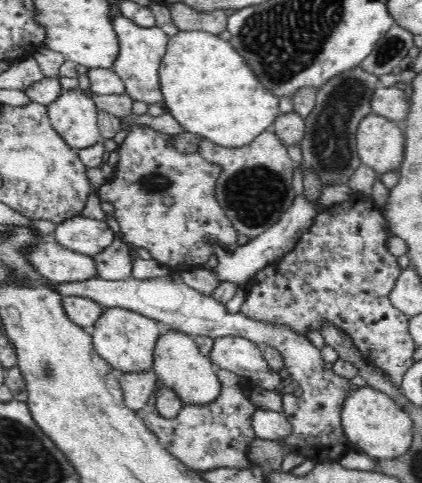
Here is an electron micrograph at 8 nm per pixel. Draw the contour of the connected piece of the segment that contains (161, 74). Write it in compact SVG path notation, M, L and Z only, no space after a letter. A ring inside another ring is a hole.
M179 31L167 39L167 53L159 61L158 80L163 104L167 112L189 133L223 147L243 147L250 143L261 131L270 131L271 125L280 115L280 98L268 93L263 87L257 87L257 79L249 73L249 67L233 55L231 45L225 39L204 31Z

